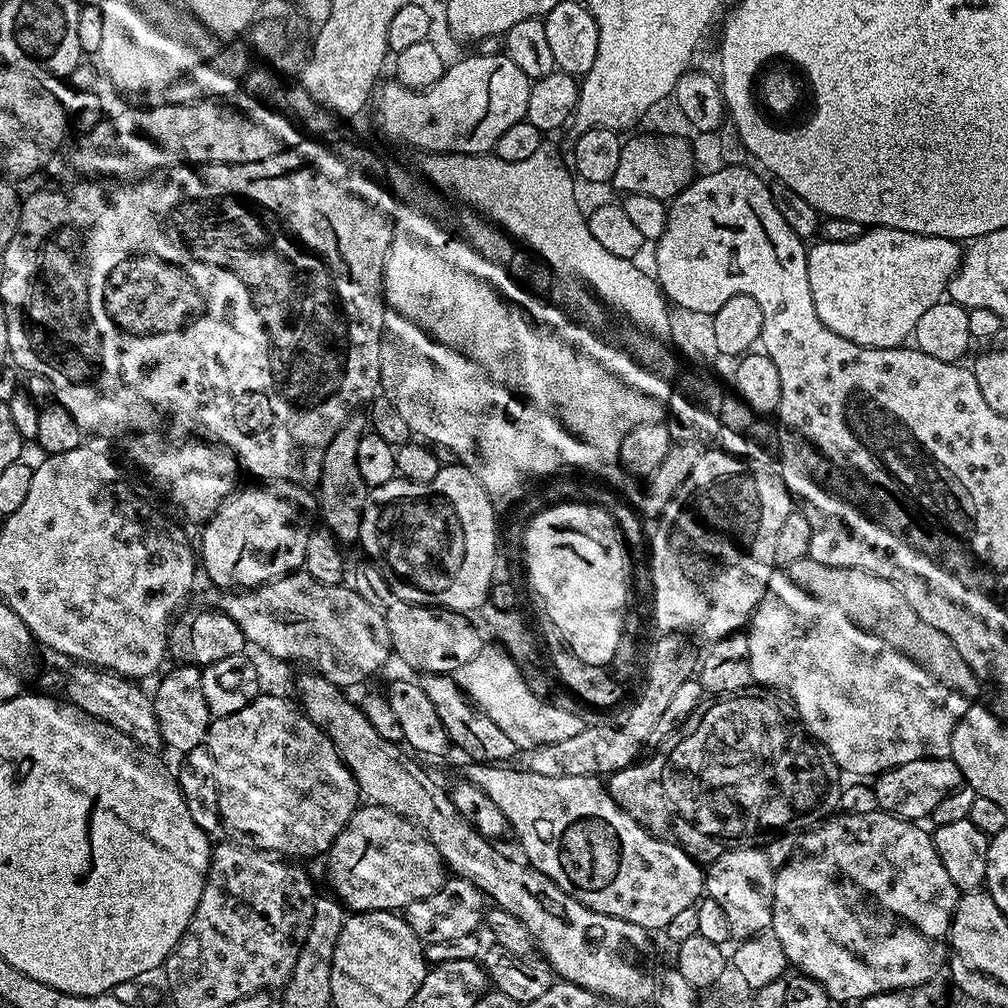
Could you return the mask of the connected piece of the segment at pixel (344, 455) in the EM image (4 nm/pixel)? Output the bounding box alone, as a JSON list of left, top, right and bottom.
[318,414,369,546]

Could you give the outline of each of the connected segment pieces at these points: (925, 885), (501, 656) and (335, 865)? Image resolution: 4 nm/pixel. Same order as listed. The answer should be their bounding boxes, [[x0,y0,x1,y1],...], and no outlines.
[[771,810,961,1002],[454,647,586,749],[326,802,446,913]]

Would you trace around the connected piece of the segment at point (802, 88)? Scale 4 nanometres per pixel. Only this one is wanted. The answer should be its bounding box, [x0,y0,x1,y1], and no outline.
[748,52,820,132]

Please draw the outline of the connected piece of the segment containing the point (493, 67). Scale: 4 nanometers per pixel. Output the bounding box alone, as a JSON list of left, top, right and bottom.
[374,54,532,156]

